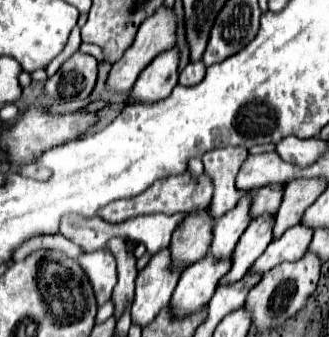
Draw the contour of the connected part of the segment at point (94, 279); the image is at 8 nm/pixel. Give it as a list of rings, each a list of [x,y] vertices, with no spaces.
[[[104,247],[104,249],[92,251],[92,253],[78,255],[78,263],[86,271],[86,275],[94,287],[98,305],[104,305],[110,299],[112,289],[116,285],[116,259],[114,259],[114,255]]]

